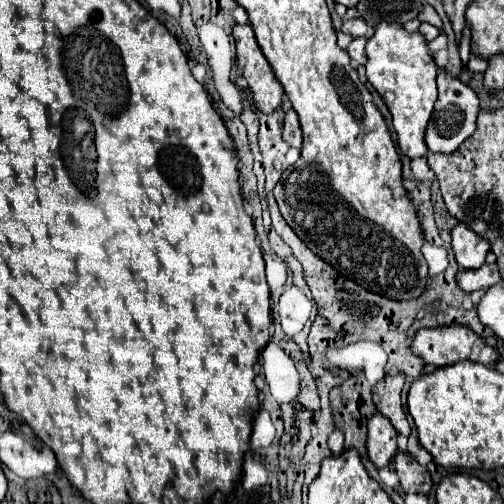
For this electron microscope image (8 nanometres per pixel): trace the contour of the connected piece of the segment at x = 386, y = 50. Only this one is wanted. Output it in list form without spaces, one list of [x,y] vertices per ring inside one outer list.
[[[382,22],[376,24],[374,36],[366,44],[366,54],[368,54],[368,64],[366,64],[368,82],[384,98],[392,114],[400,150],[408,158],[424,156],[428,152],[424,144],[424,132],[430,120],[430,112],[434,110],[436,74],[438,74],[438,68],[434,64],[432,54],[428,52],[424,36],[420,32],[410,34],[398,24]]]

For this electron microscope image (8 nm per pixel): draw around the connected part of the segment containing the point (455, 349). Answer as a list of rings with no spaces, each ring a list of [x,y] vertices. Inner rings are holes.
[[[452,324],[452,326],[444,326],[444,328],[422,328],[422,330],[418,330],[418,334],[412,342],[412,352],[416,356],[420,356],[432,368],[450,366],[450,364],[462,362],[462,360],[494,366],[500,360],[500,356],[494,348],[490,348],[480,336],[470,332],[470,328],[460,326],[460,324]]]

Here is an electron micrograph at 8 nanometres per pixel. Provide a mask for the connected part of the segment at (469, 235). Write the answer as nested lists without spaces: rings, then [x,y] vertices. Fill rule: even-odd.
[[[456,224],[452,230],[452,248],[458,266],[462,270],[468,270],[468,268],[480,268],[484,264],[490,244],[482,240],[476,232],[472,232],[468,226]]]

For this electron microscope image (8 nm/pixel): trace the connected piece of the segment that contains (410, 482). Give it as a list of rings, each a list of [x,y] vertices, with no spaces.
[[[396,452],[394,456],[394,466],[396,474],[400,476],[400,486],[404,492],[418,492],[418,494],[428,494],[432,488],[430,474],[416,462],[416,458],[408,452]]]

